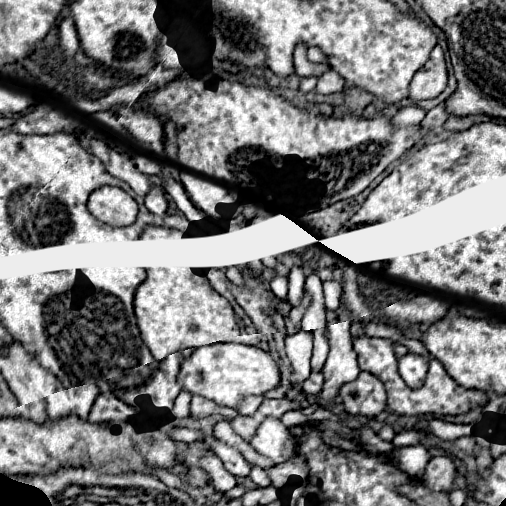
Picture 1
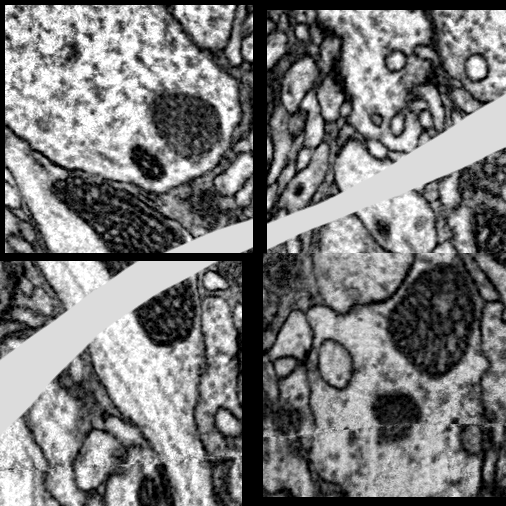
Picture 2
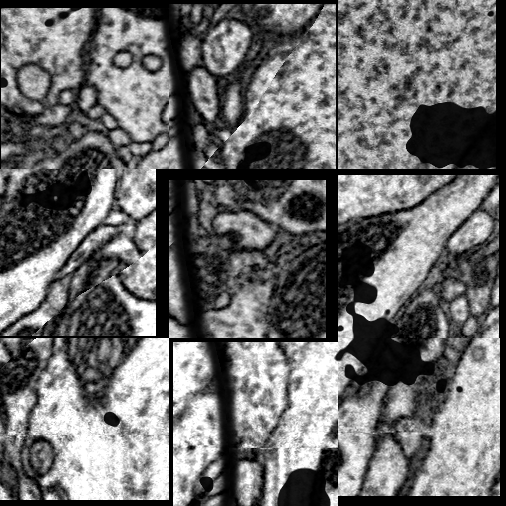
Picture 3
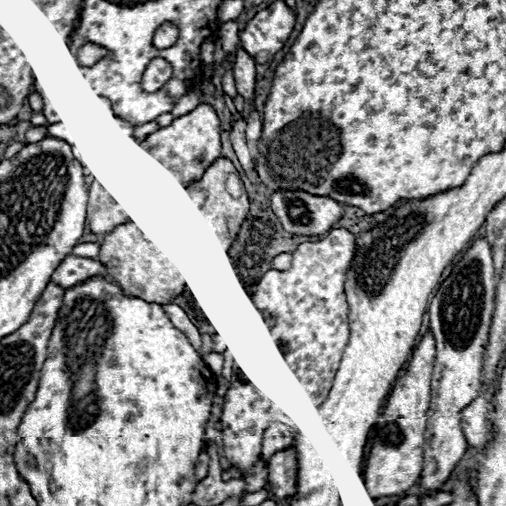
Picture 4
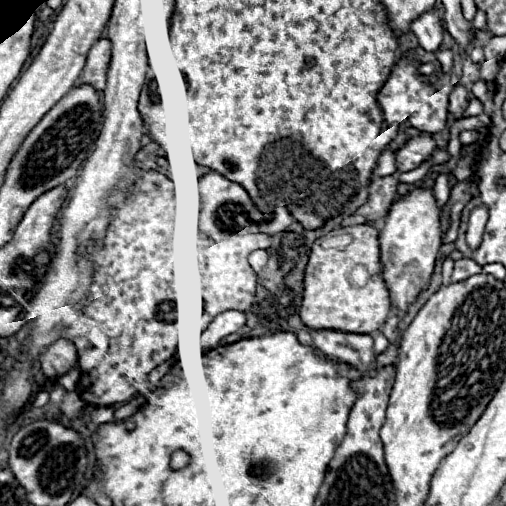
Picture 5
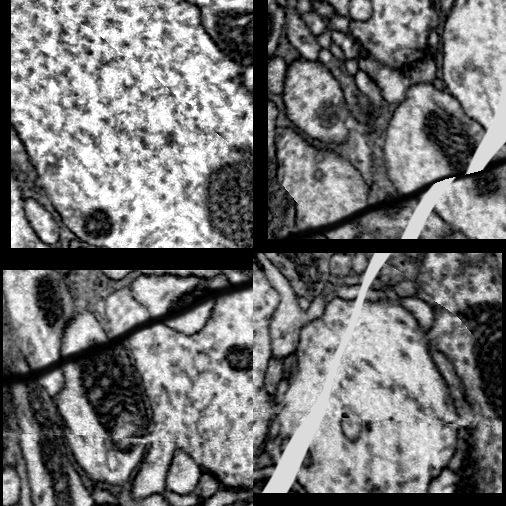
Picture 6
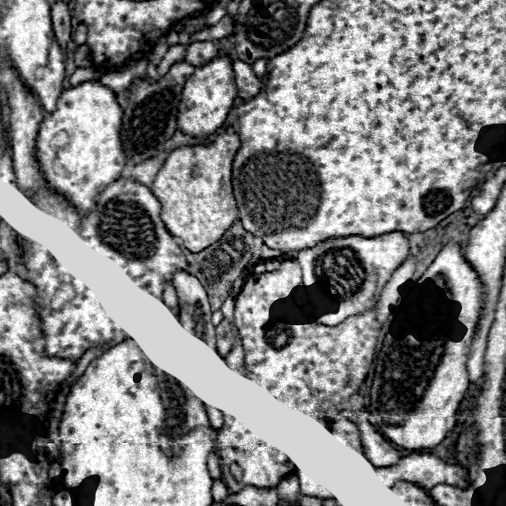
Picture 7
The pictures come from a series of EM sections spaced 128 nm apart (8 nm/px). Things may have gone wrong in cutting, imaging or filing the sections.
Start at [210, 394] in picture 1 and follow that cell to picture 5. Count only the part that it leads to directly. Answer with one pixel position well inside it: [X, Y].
[411, 240]

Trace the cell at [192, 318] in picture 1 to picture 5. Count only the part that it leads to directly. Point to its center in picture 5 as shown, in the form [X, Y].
[332, 303]

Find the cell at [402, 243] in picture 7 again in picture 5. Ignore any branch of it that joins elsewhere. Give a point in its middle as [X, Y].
[226, 215]

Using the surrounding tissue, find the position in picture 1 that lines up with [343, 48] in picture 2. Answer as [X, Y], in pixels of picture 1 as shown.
[362, 438]

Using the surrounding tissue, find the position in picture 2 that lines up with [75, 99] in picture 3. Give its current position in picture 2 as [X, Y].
[458, 92]

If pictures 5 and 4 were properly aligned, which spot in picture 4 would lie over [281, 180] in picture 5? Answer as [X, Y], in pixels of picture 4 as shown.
[301, 170]

